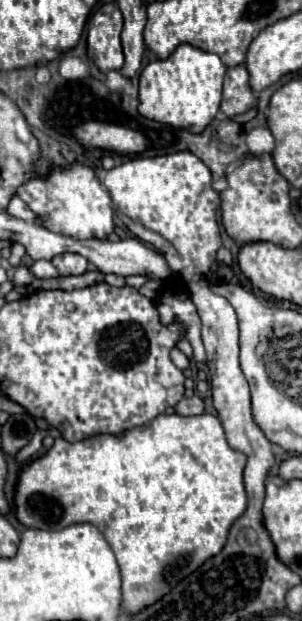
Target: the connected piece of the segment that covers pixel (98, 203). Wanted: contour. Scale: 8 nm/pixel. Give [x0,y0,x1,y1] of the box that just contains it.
[22,162,114,240]

